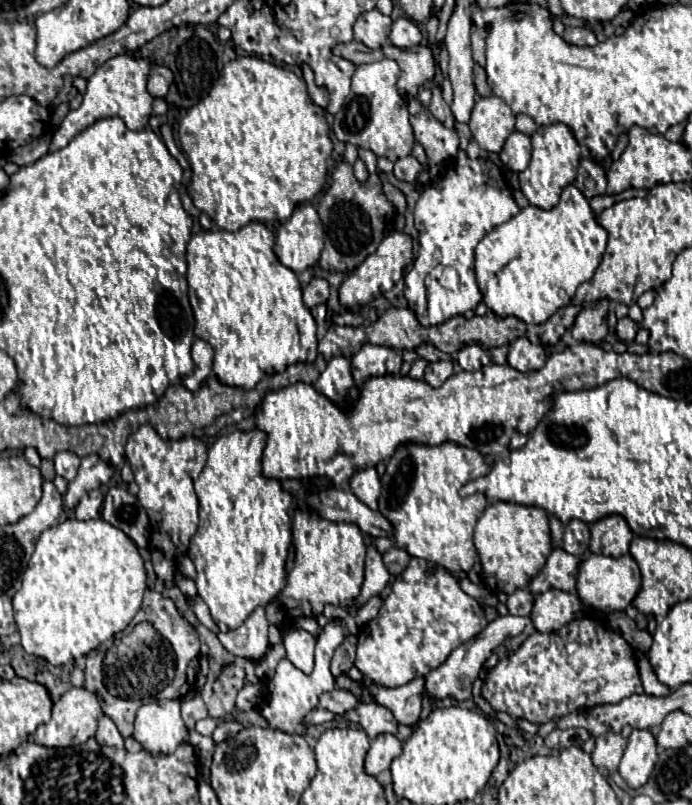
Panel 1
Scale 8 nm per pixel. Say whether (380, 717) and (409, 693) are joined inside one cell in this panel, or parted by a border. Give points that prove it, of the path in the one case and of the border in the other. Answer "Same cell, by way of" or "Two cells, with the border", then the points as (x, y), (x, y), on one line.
Two cells, with the border (372, 701), (380, 706), (384, 706), (384, 708), (389, 708), (399, 725)

